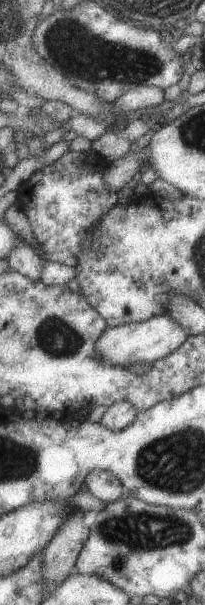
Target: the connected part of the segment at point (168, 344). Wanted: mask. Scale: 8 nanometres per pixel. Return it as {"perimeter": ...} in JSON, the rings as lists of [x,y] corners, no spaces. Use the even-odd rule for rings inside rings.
{"perimeter":[[[172,314],[158,315],[150,320],[118,327],[109,327],[97,343],[98,354],[115,365],[134,366],[136,362],[155,363],[175,353],[189,340],[189,330],[181,325]]]}

